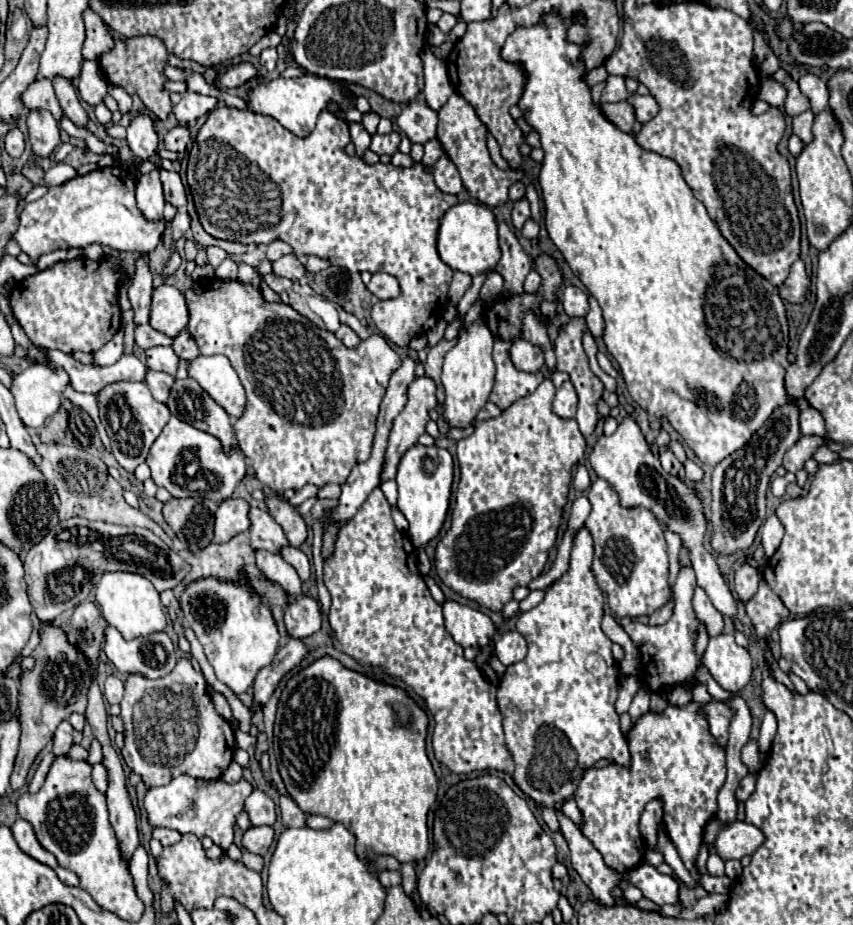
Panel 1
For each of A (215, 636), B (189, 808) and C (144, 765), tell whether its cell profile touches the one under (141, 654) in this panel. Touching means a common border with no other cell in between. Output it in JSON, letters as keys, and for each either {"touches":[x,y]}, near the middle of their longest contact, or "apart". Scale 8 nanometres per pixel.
{"A":"apart","B":"apart","C":{"touches":[158,677]}}

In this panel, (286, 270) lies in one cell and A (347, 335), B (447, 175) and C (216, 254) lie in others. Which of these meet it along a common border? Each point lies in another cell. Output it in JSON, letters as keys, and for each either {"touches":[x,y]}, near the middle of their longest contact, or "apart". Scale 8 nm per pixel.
{"A":"apart","B":"apart","C":"apart"}

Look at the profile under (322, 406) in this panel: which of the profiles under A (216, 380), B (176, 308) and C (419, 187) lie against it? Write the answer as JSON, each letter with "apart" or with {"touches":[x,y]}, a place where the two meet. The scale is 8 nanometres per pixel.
{"A":{"touches":[235,373]},"B":{"touches":[187,311]},"C":{"touches":[385,338]}}

